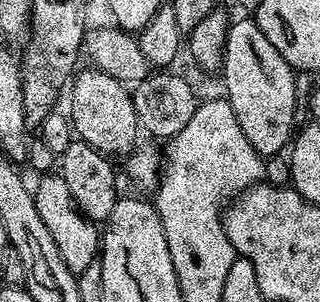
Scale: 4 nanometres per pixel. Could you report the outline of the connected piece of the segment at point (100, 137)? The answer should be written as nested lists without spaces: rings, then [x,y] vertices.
[[[79,68],[75,72],[68,89],[68,94],[70,93],[68,116],[75,134],[107,155],[133,153],[140,141],[138,138],[140,126],[131,90],[101,69],[87,68]]]

